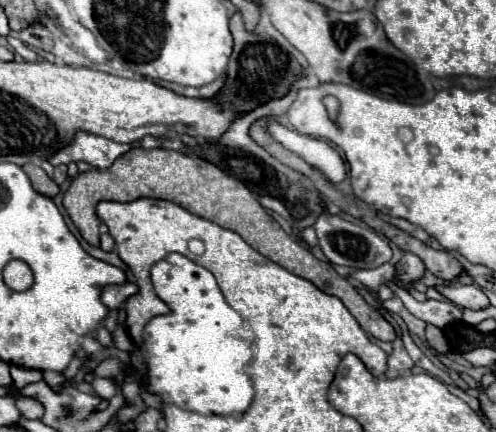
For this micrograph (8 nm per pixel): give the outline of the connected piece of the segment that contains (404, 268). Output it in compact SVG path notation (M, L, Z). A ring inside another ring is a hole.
M406 252L402 256L402 260L398 262L398 276L404 280L404 282L412 282L412 280L418 280L422 274L424 274L424 262L416 256L416 254L410 254Z

